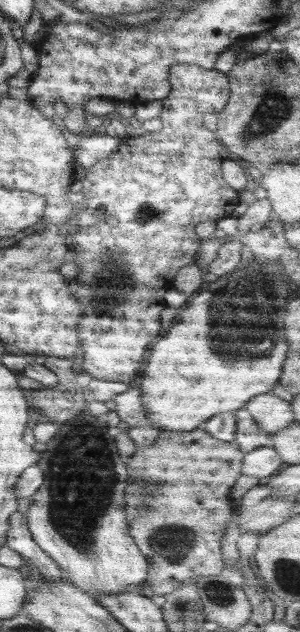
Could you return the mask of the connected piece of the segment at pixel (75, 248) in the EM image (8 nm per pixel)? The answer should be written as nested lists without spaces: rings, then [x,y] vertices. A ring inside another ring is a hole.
[[[175,64],[170,68],[169,83],[171,84],[171,91],[166,98],[161,100],[162,109],[160,110],[159,118],[162,121],[162,130],[148,132],[144,136],[123,138],[120,146],[118,146],[118,150],[112,154],[112,157],[105,158],[94,164],[94,166],[87,168],[84,180],[81,181],[81,192],[87,199],[87,204],[84,208],[96,218],[97,222],[93,226],[78,228],[76,234],[70,234],[69,240],[72,240],[72,242],[69,242],[69,255],[72,256],[74,254],[74,256],[72,256],[72,260],[68,258],[68,261],[74,262],[82,270],[82,272],[76,274],[76,278],[70,280],[70,292],[80,302],[80,312],[82,312],[79,316],[80,322],[78,324],[80,326],[78,338],[81,344],[84,344],[82,346],[81,369],[91,377],[100,380],[131,384],[137,382],[138,378],[136,376],[138,376],[138,370],[140,370],[140,362],[144,359],[146,350],[156,341],[156,338],[160,337],[160,330],[162,330],[160,312],[165,308],[164,300],[160,300],[162,296],[158,296],[158,294],[164,294],[170,284],[173,286],[174,277],[181,268],[196,261],[196,254],[198,254],[198,249],[201,245],[201,238],[198,238],[198,235],[195,233],[196,225],[201,222],[218,221],[228,217],[239,203],[238,191],[230,188],[221,175],[221,162],[224,158],[220,156],[220,151],[223,147],[220,145],[219,140],[216,139],[215,132],[208,130],[204,124],[204,114],[214,113],[218,116],[220,111],[227,105],[230,94],[229,78],[226,74],[222,74],[213,68],[205,69],[196,65]]]

